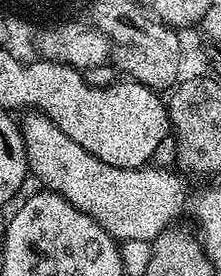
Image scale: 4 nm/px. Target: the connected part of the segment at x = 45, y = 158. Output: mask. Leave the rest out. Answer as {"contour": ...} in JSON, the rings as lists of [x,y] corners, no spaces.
{"contour":[[[38,112],[24,113],[19,131],[25,144],[27,165],[30,173],[39,177],[38,185],[69,200],[85,216],[93,216],[120,243],[129,240],[152,243],[161,231],[180,221],[187,206],[187,186],[182,173],[150,164],[138,170],[105,164],[105,160],[97,160],[97,156],[85,152],[53,120]]]}

